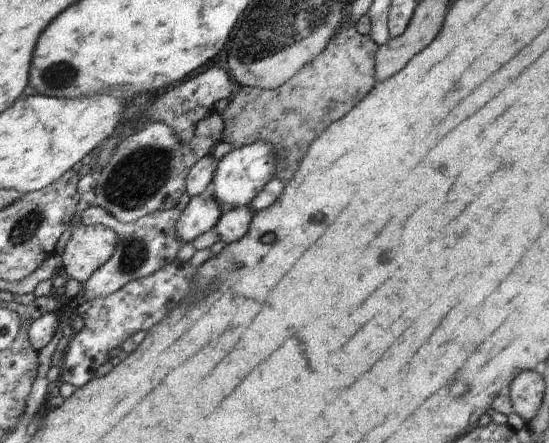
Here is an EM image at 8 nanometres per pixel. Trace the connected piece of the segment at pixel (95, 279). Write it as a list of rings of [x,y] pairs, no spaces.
[[[89,206],[83,213],[81,225],[109,226],[119,234],[117,250],[103,267],[100,267],[85,284],[85,296],[87,300],[111,295],[125,287],[130,281],[146,278],[156,271],[177,260],[179,251],[183,249],[184,241],[180,238],[176,227],[182,217],[183,210],[179,207],[170,210],[157,210],[153,214],[146,215],[134,222],[125,223],[117,219],[104,207]]]

